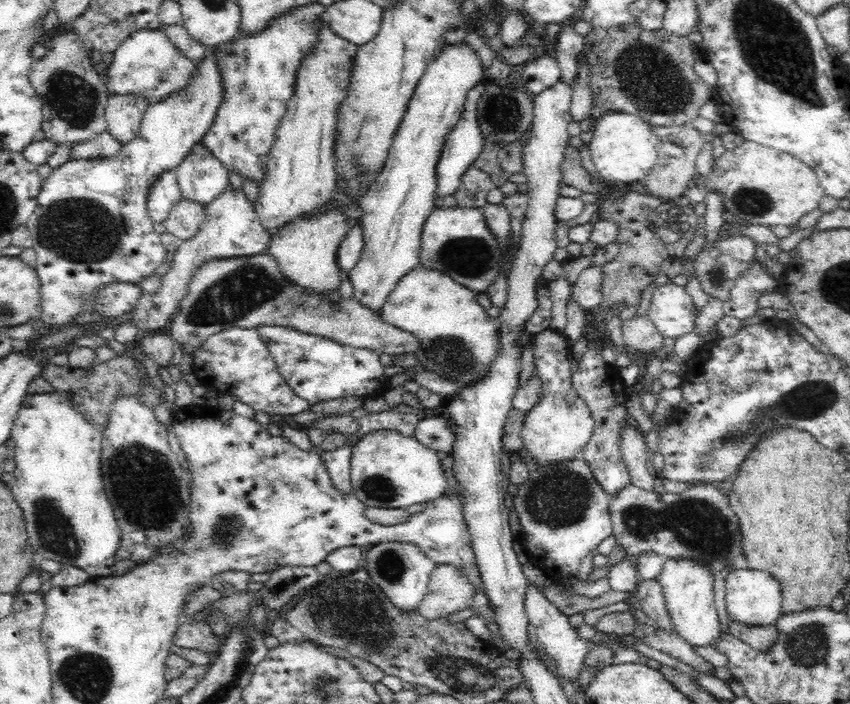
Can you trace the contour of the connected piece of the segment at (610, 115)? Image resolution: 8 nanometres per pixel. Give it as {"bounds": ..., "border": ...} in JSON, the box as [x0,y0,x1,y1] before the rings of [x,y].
{"bounds":[589,112,661,186],"border":[[[606,112],[604,116],[592,123],[592,141],[589,143],[592,161],[596,167],[596,175],[601,182],[609,182],[620,186],[629,185],[635,181],[644,179],[656,167],[658,163],[659,147],[661,139],[650,131],[651,125],[642,117],[623,112]]]}

